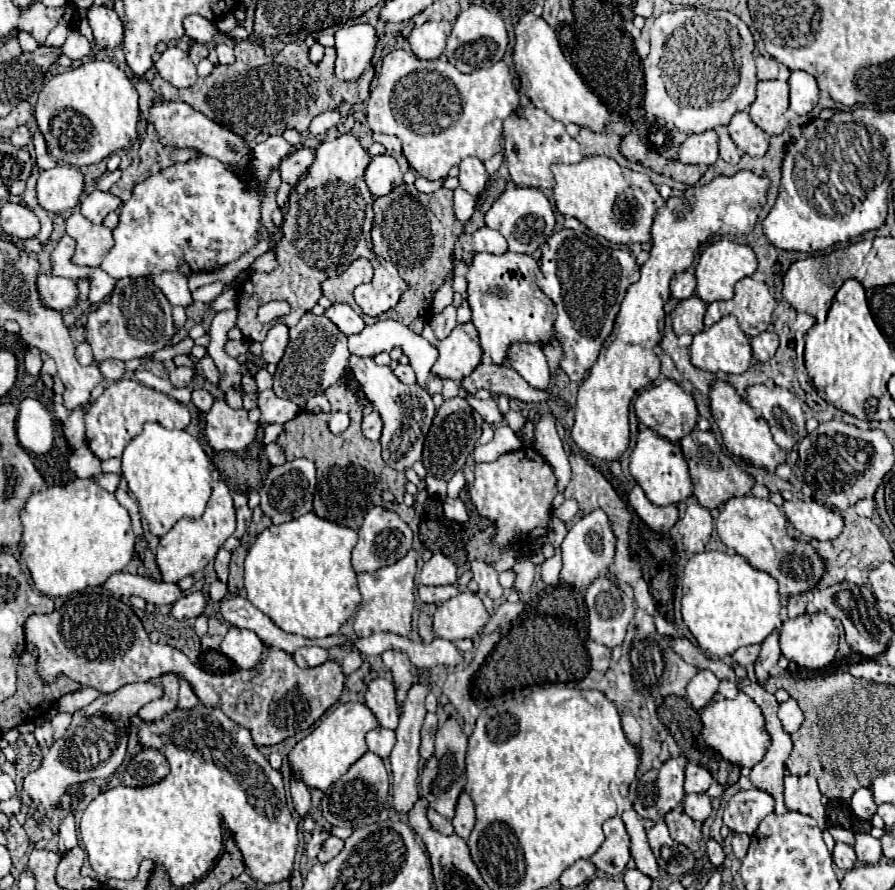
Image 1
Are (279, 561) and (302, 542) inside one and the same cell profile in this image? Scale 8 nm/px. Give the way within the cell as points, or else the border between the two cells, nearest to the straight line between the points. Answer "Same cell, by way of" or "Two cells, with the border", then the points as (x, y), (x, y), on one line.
Same cell, by way of (289, 557)

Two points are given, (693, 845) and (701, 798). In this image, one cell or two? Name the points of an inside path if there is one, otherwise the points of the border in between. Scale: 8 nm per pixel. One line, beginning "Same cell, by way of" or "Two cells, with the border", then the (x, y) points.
Two cells, with the border (681, 806), (681, 808), (684, 810), (684, 813), (686, 813), (688, 817), (691, 817), (692, 821), (695, 821), (697, 824), (700, 825)

